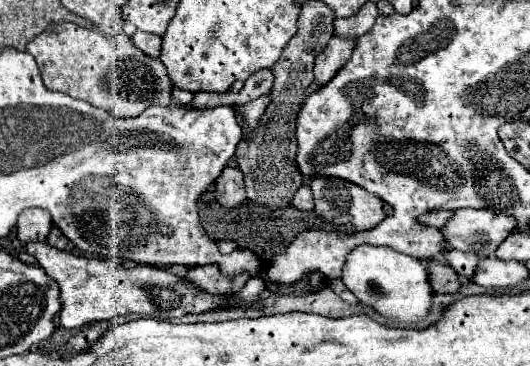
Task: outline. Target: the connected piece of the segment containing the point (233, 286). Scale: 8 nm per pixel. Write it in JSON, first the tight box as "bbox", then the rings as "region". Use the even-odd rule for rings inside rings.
{"bbox":[194,265,248,295],"region":[[[218,265],[194,267],[194,285],[212,295],[236,295],[248,279],[248,275],[234,275],[234,279],[226,279],[226,275],[218,271]]]}

